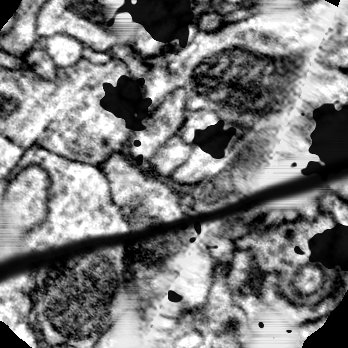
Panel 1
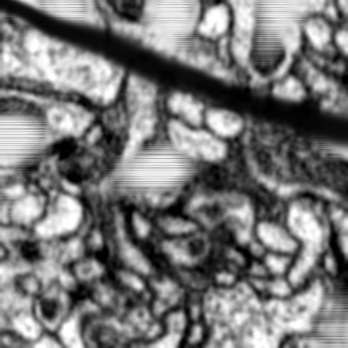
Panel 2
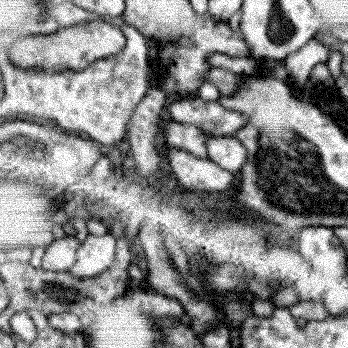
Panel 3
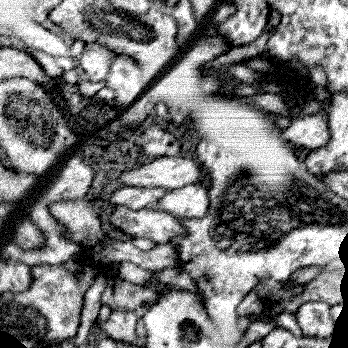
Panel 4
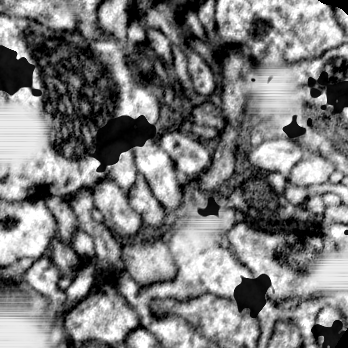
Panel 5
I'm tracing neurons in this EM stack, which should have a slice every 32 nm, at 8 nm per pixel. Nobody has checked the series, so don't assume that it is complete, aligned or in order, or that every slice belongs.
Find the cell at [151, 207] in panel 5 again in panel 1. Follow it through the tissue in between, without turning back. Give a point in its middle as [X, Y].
[174, 153]

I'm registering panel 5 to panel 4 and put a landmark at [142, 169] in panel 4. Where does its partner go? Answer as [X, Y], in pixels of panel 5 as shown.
[170, 180]

